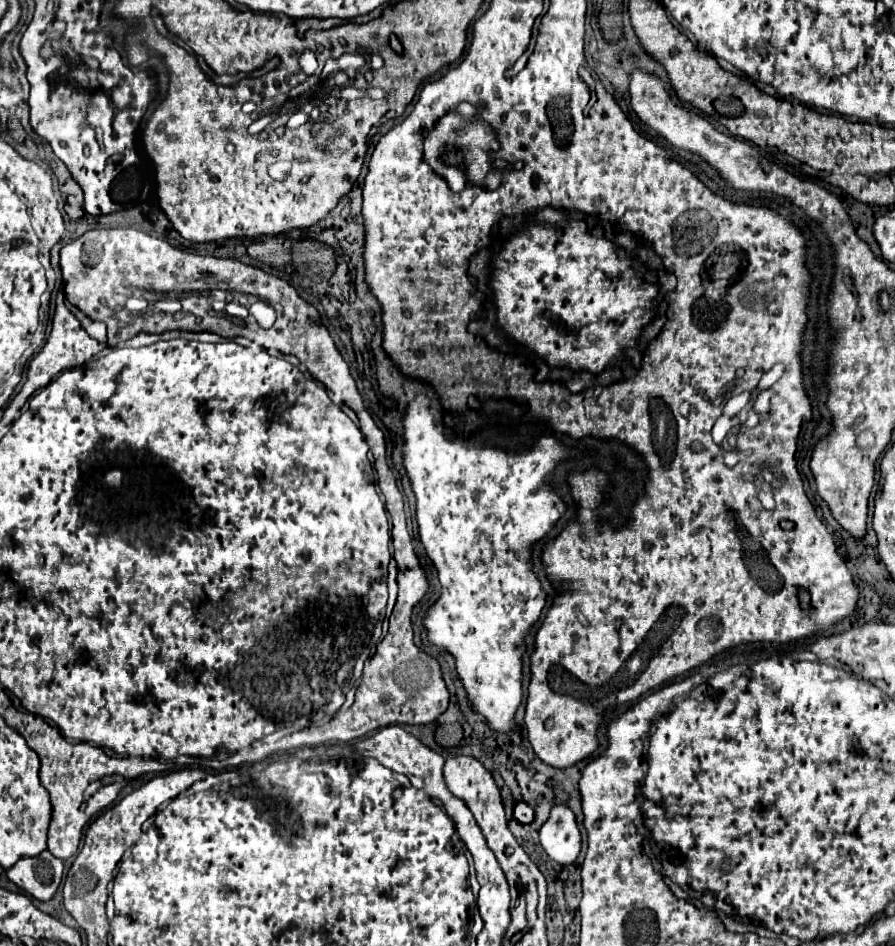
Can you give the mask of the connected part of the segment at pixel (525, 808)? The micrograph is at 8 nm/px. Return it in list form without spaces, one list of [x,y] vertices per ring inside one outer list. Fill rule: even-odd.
[[[516,802],[516,806],[514,806],[514,818],[518,822],[522,822],[522,824],[528,824],[528,822],[534,820],[534,812],[532,812],[532,808],[526,802]]]

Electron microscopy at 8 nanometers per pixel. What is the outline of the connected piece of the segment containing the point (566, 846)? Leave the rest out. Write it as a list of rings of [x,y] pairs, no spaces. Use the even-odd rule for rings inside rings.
[[[554,806],[540,830],[540,844],[560,866],[574,864],[580,854],[580,830],[568,806]]]

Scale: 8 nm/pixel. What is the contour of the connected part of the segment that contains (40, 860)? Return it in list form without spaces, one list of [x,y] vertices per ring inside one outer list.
[[[46,850],[38,856],[18,860],[14,868],[6,870],[6,876],[26,894],[38,900],[50,900],[62,880],[62,868],[62,860]]]

